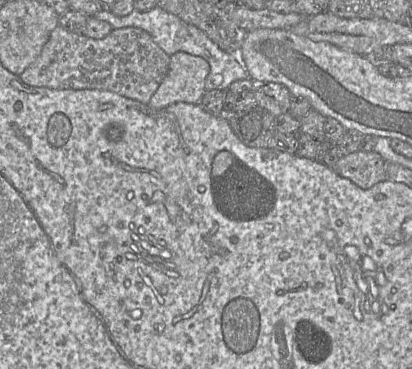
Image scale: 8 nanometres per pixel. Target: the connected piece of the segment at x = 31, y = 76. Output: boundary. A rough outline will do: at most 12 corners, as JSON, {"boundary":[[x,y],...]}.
{"boundary":[[58,25],[19,77],[148,105],[170,56],[139,28]]}

